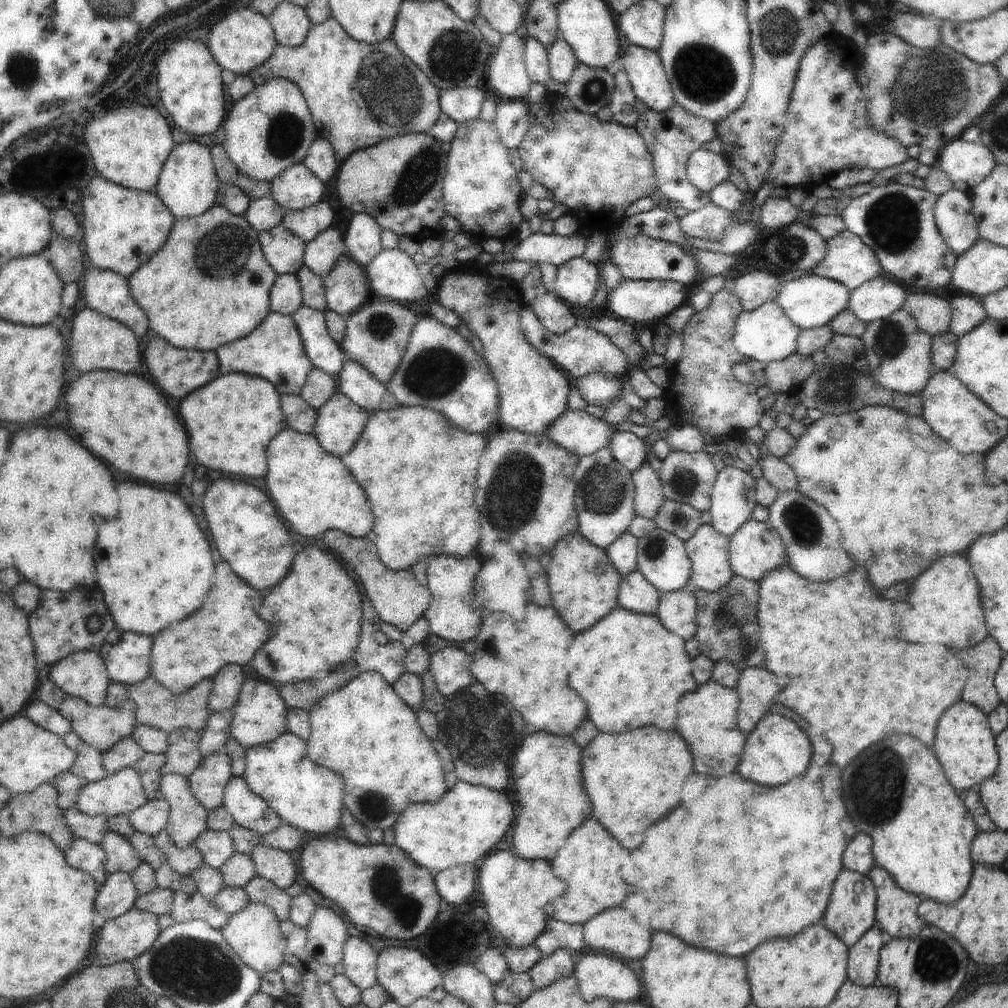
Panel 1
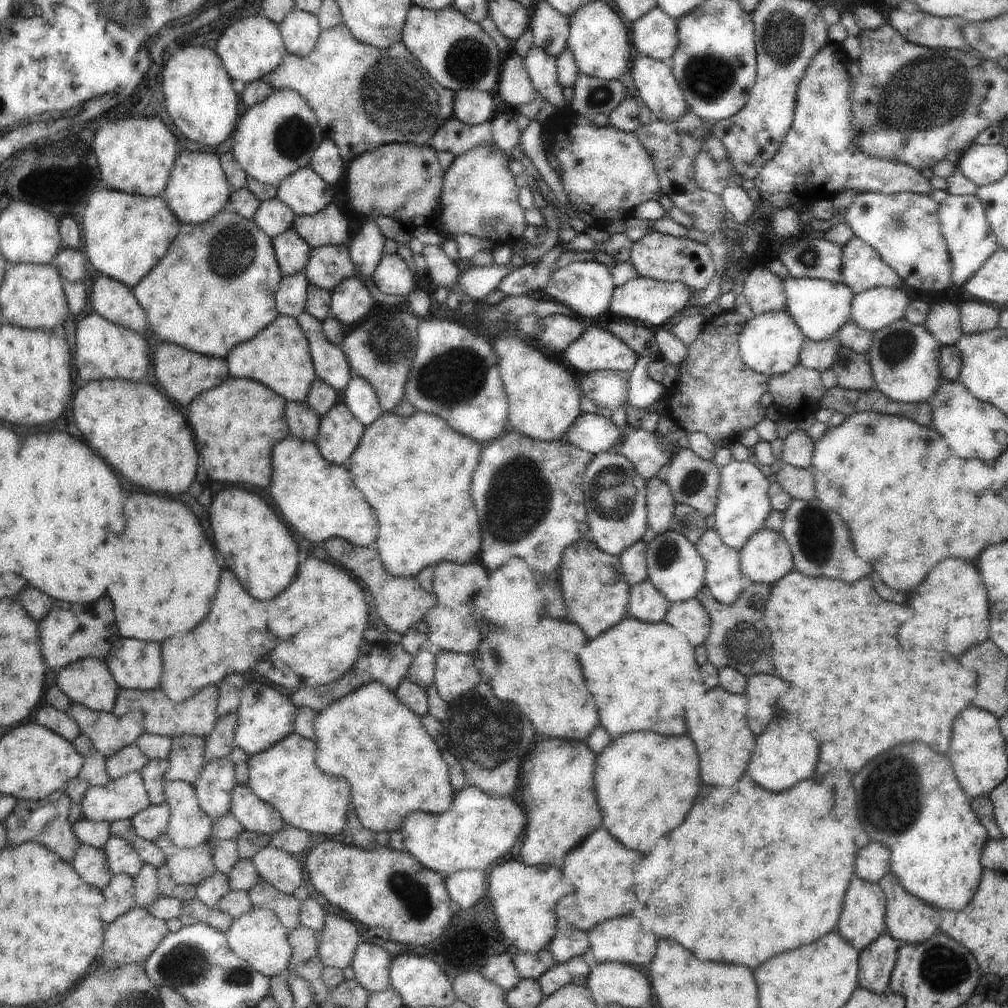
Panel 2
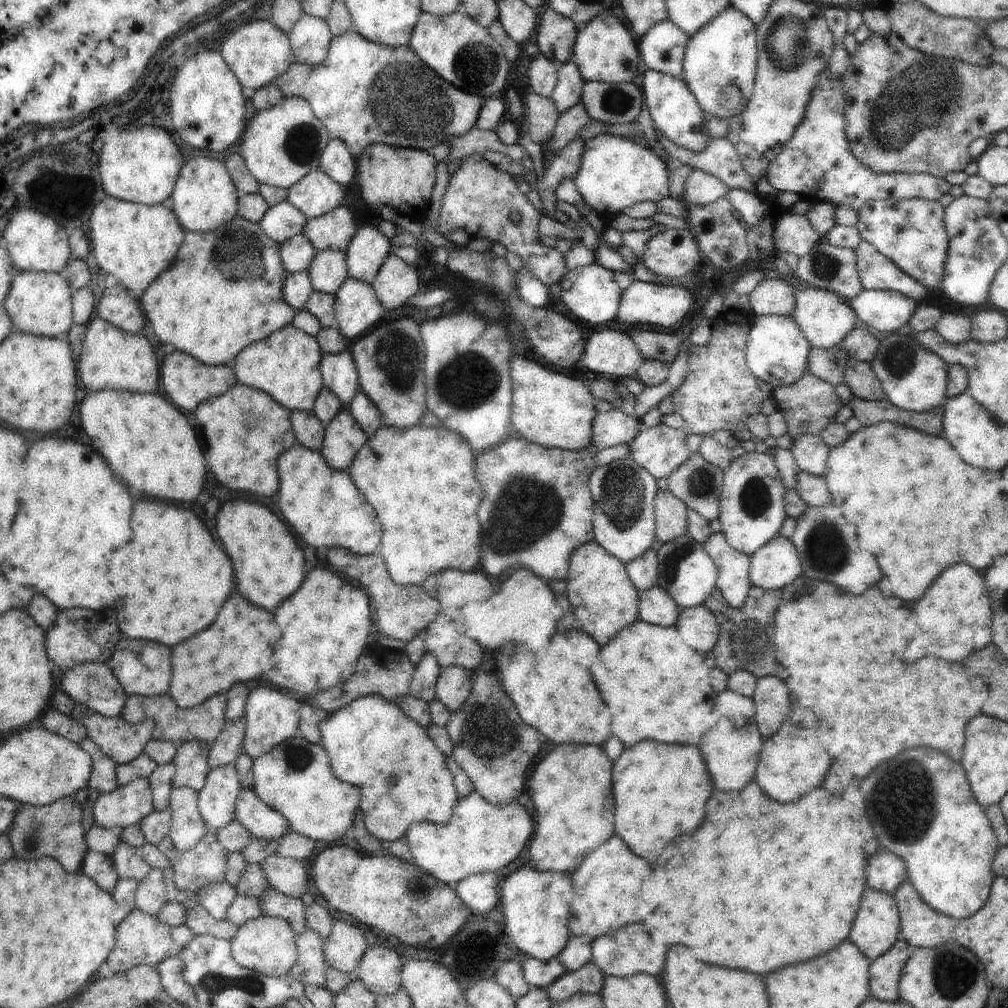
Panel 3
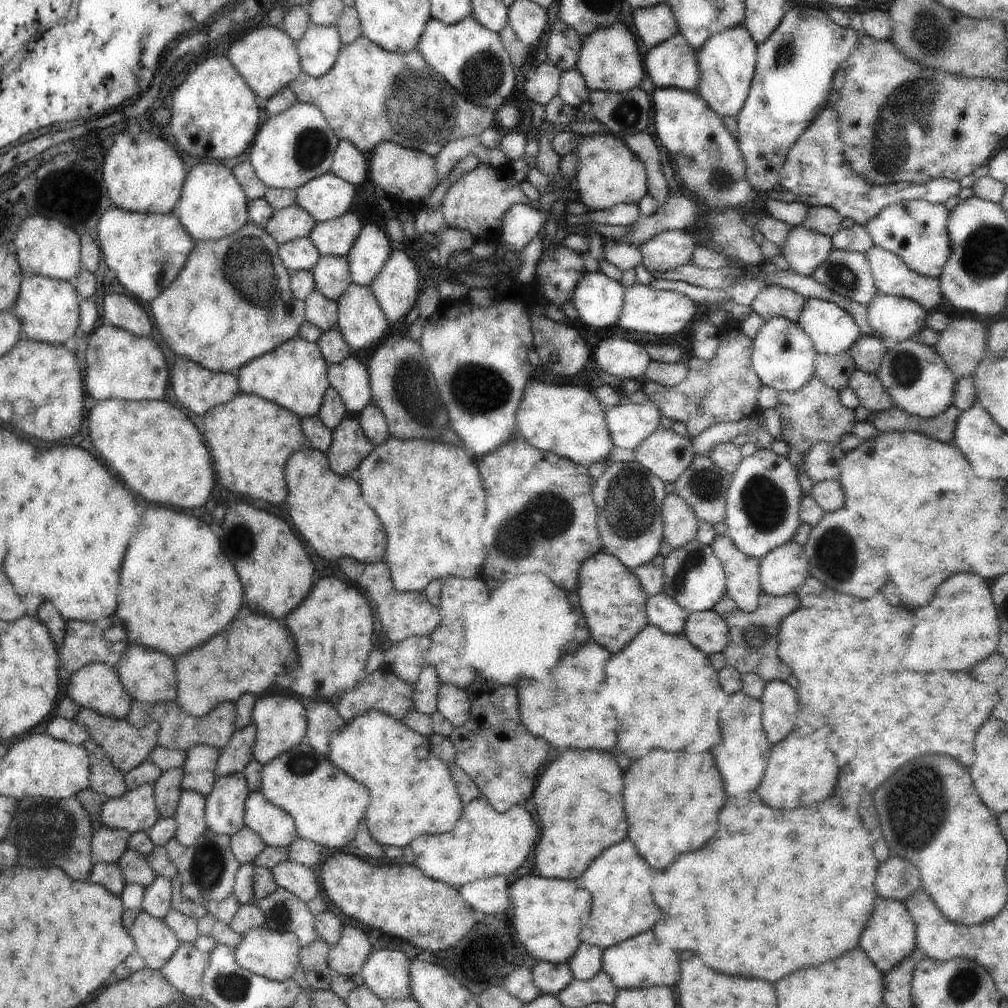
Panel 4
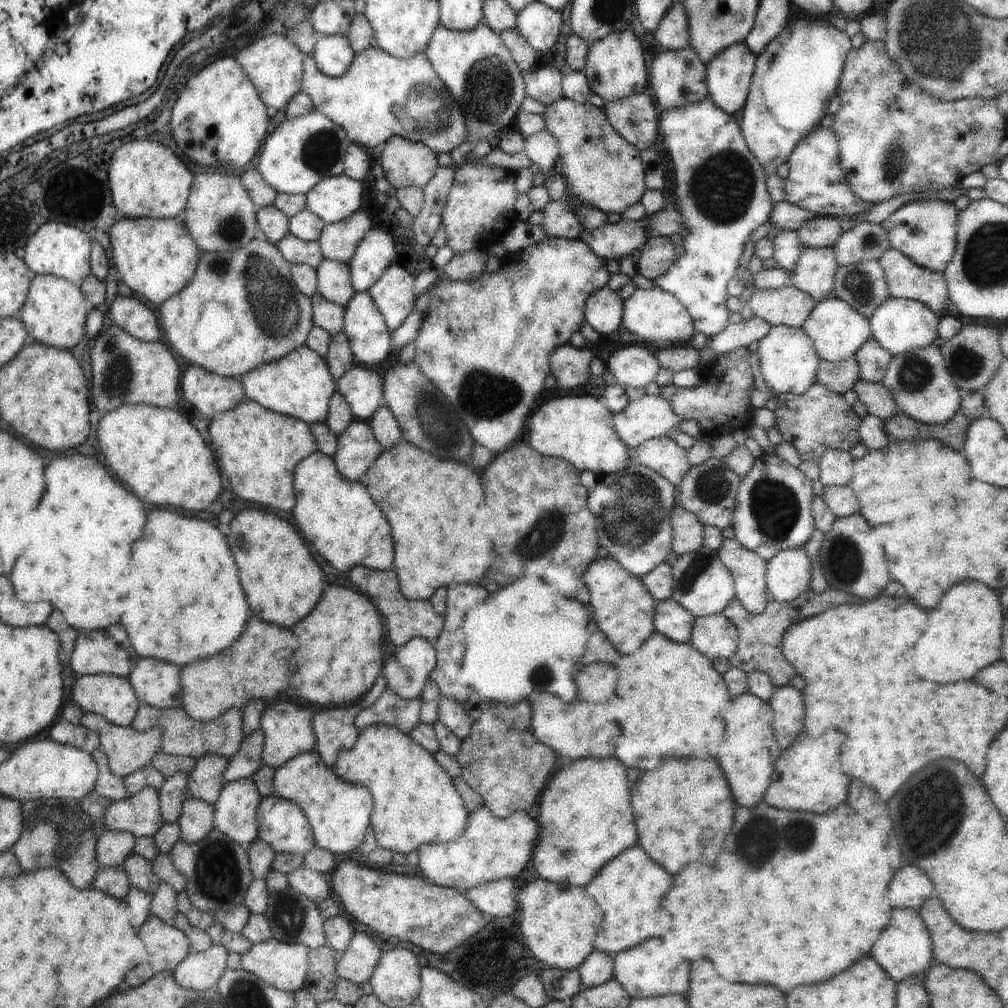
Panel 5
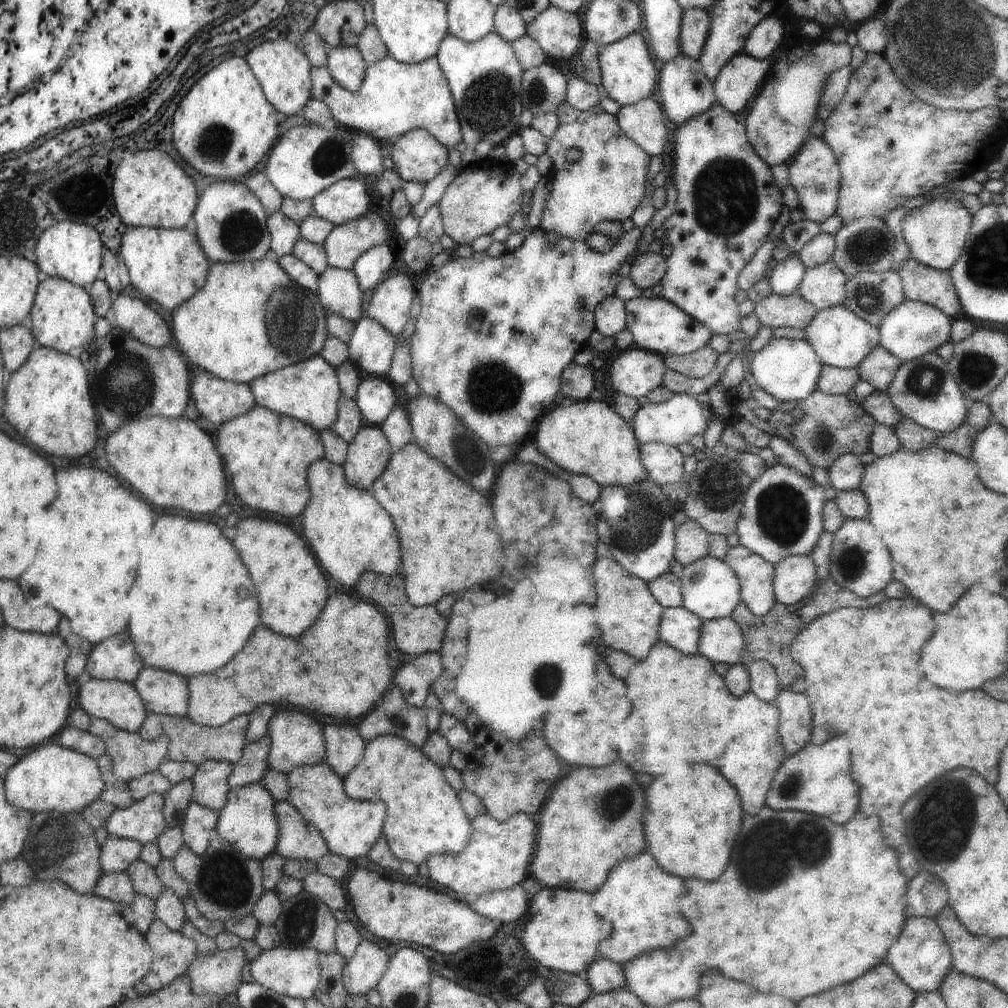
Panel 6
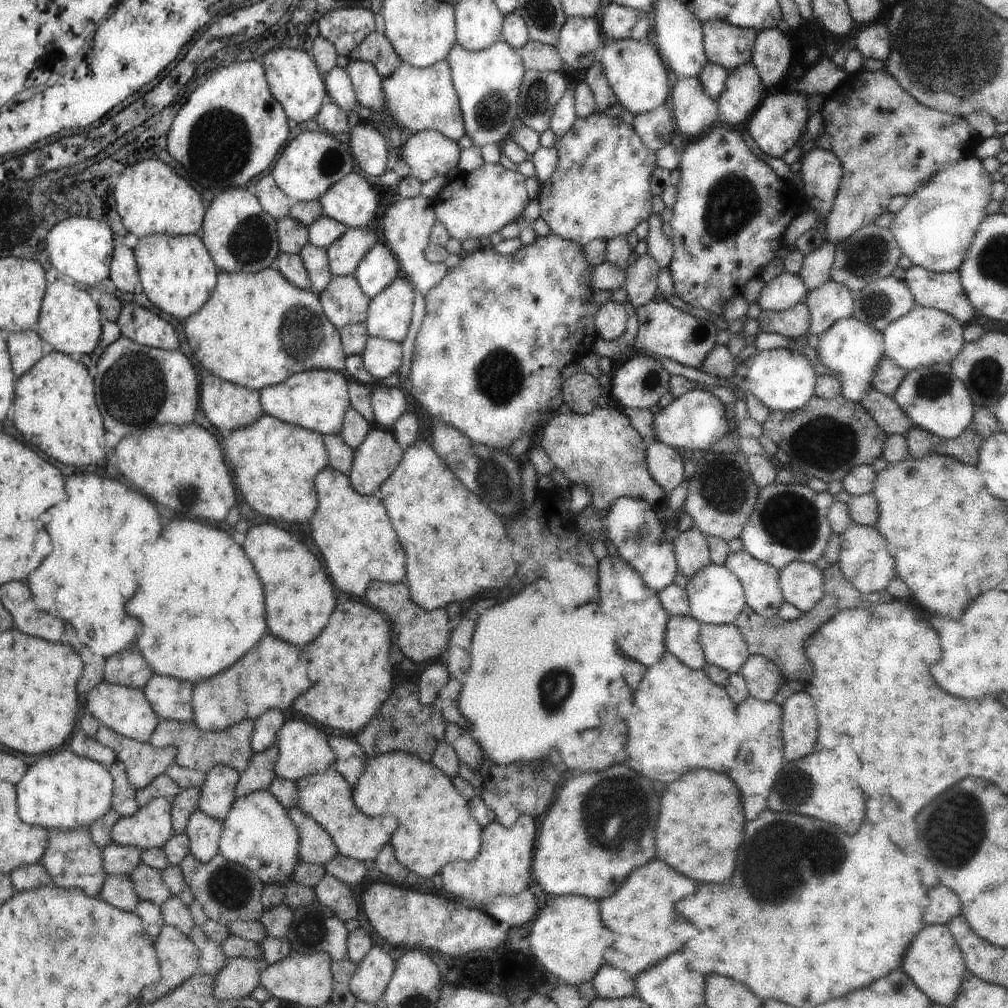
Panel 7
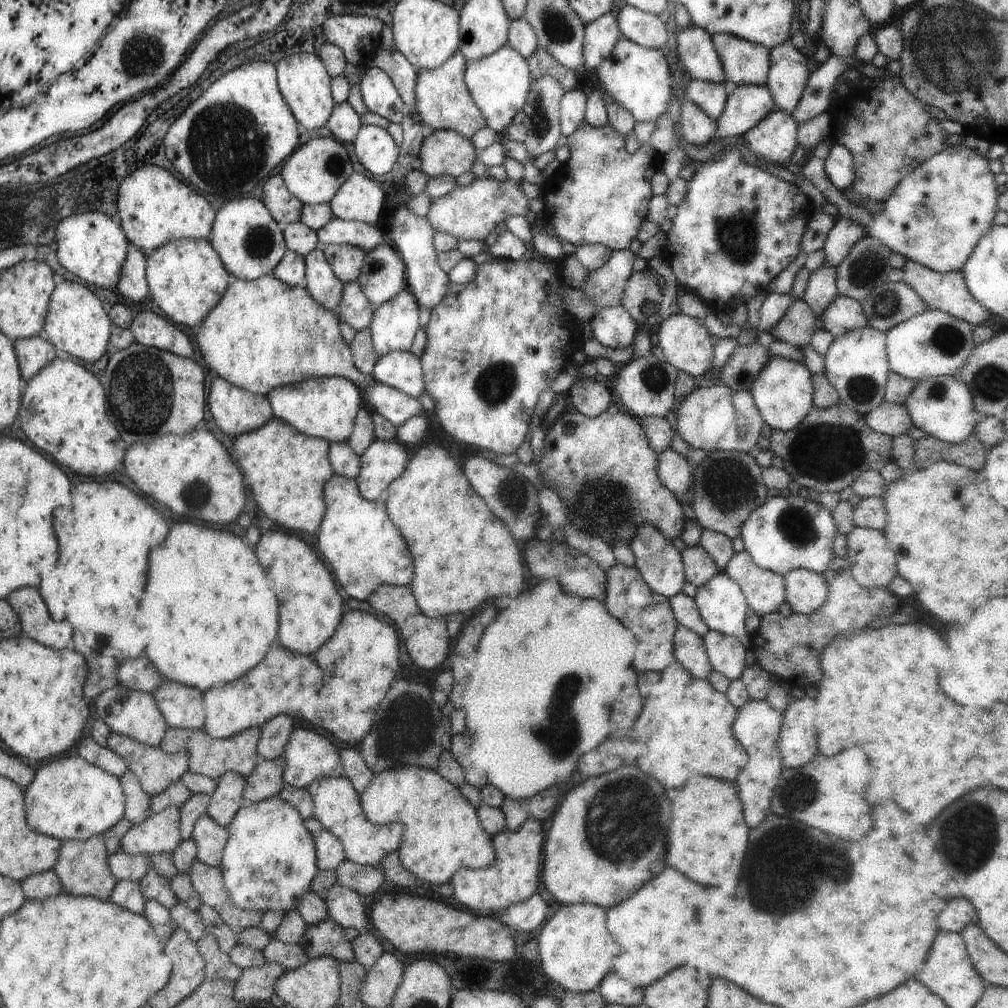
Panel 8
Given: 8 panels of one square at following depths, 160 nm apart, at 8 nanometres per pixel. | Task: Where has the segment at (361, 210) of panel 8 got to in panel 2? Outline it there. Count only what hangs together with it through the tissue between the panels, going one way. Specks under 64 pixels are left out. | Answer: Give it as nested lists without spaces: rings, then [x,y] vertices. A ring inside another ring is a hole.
[[[306,166],[278,183],[276,197],[299,217],[324,210],[332,202],[332,194],[328,182],[316,170]]]

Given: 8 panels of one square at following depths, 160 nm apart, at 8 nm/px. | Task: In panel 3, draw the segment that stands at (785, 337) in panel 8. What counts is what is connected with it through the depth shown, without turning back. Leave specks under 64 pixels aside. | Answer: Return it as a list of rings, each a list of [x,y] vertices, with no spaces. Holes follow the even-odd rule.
[[[784,278],[762,279],[749,294],[753,316],[791,315],[795,298],[793,286]]]

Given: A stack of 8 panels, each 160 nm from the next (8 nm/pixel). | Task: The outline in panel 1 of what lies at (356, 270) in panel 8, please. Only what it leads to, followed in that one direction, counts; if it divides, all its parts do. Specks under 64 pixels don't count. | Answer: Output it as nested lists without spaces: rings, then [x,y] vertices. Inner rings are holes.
[[[321,200],[312,207],[297,211],[286,211],[282,224],[290,232],[301,237],[306,243],[317,238],[326,228],[332,227],[334,212],[326,200]]]

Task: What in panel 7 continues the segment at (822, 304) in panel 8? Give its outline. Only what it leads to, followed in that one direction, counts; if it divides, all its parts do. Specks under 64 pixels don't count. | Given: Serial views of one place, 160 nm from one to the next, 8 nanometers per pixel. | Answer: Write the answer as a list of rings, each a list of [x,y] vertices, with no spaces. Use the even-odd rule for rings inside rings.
[[[825,240],[811,253],[805,254],[798,271],[800,278],[811,291],[823,285],[831,278],[831,268],[835,261],[835,244]]]

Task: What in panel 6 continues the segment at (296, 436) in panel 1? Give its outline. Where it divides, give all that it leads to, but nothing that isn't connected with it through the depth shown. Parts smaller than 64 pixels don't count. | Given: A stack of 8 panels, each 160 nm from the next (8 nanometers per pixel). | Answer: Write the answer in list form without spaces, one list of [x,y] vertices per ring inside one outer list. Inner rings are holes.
[[[326,458],[312,464],[310,488],[314,490],[314,500],[310,500],[310,508],[302,512],[300,524],[302,534],[310,540],[310,548],[314,548],[314,556],[322,560],[322,568],[348,588],[359,582],[362,572],[394,576],[401,562],[398,534],[392,518],[374,500],[372,493],[351,485],[343,466]]]

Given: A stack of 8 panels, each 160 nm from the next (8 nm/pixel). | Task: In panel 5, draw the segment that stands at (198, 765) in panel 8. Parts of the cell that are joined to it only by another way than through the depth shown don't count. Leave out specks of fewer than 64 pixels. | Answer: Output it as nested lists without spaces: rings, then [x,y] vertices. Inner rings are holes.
[[[141,705],[131,727],[138,731],[162,729],[162,750],[166,754],[182,755],[193,759],[212,753],[227,759],[232,758],[241,748],[241,743],[246,735],[243,712],[240,712],[238,708],[232,708],[230,712],[225,712],[224,715],[218,716],[217,719],[202,722],[194,720],[181,706],[175,709],[161,709]]]

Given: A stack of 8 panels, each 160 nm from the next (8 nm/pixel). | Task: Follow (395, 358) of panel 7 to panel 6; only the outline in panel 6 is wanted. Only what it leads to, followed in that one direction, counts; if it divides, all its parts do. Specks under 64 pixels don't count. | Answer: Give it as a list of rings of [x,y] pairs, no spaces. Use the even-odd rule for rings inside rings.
[[[366,314],[355,324],[352,339],[347,344],[349,358],[362,375],[387,376],[397,337]]]

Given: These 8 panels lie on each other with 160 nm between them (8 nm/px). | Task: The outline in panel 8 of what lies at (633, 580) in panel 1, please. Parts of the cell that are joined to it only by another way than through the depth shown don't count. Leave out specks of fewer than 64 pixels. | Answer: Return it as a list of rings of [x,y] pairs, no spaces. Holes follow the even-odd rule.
[[[680,626],[675,638],[676,662],[691,676],[708,680],[713,669],[704,647],[702,637]]]

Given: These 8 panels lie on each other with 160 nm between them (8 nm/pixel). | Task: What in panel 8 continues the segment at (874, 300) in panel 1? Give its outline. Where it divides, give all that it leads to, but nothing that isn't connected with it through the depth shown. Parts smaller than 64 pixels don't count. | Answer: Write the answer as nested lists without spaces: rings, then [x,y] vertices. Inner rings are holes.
[[[930,308],[889,329],[886,336],[890,370],[915,381],[939,376],[958,377],[959,370],[966,364],[971,350],[976,345],[973,339],[973,325],[968,324],[965,320],[950,316],[950,313],[946,314],[944,311]]]

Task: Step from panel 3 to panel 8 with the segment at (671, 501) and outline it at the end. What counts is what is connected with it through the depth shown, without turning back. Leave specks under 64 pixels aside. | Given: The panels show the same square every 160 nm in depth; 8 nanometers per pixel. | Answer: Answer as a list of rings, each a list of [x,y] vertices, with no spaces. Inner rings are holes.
[[[701,545],[684,547],[682,561],[684,572],[686,572],[686,581],[696,588],[708,584],[719,573],[714,560]]]

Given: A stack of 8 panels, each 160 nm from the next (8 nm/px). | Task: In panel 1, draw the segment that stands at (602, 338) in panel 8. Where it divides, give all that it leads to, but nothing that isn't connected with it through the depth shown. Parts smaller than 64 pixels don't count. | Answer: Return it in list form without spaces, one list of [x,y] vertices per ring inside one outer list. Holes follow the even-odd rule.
[[[576,257],[557,266],[556,284],[552,292],[575,307],[588,306],[598,288],[596,265],[584,257]]]

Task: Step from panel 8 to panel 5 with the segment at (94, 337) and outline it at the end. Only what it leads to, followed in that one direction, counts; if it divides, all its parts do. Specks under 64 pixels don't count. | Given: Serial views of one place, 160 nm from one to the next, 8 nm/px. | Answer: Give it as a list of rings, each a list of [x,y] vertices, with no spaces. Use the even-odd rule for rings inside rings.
[[[38,275],[32,280],[28,292],[28,300],[18,318],[24,324],[30,341],[42,343],[56,348],[74,348],[84,336],[84,322],[86,322],[86,300],[83,290],[73,281],[67,281],[54,275]]]

